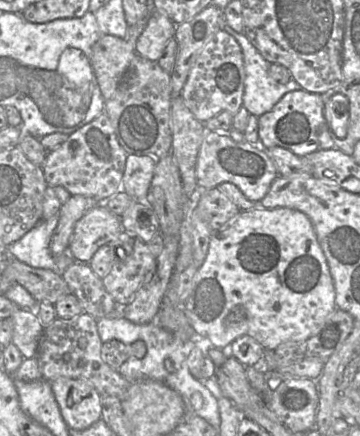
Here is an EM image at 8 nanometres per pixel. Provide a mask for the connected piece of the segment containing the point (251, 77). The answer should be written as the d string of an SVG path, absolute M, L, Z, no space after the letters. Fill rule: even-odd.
M227 24L223 30L230 34L242 49L245 70L242 105L251 115L259 117L271 111L285 93L302 89L292 78L286 84L279 84L272 79L269 75L270 63L262 57L244 33L234 31Z

